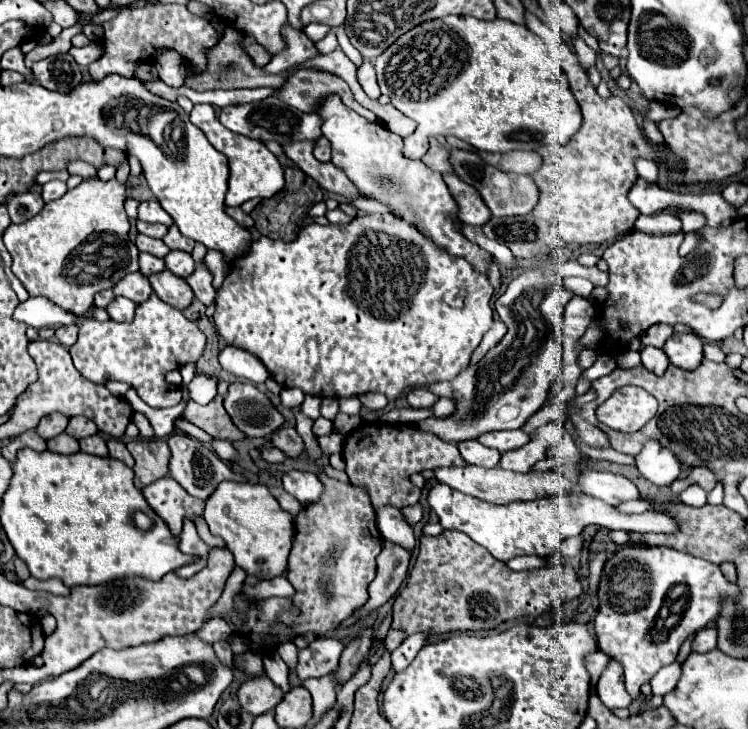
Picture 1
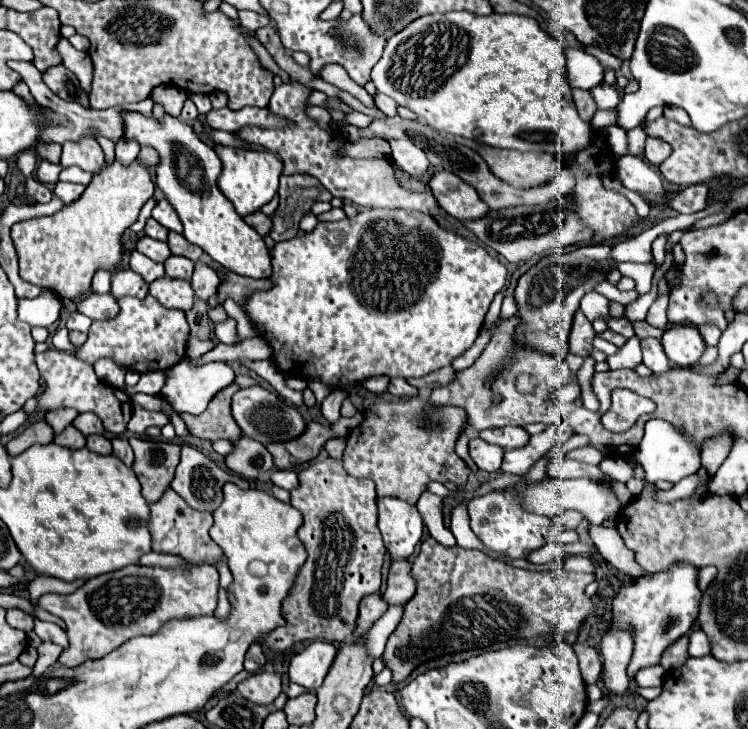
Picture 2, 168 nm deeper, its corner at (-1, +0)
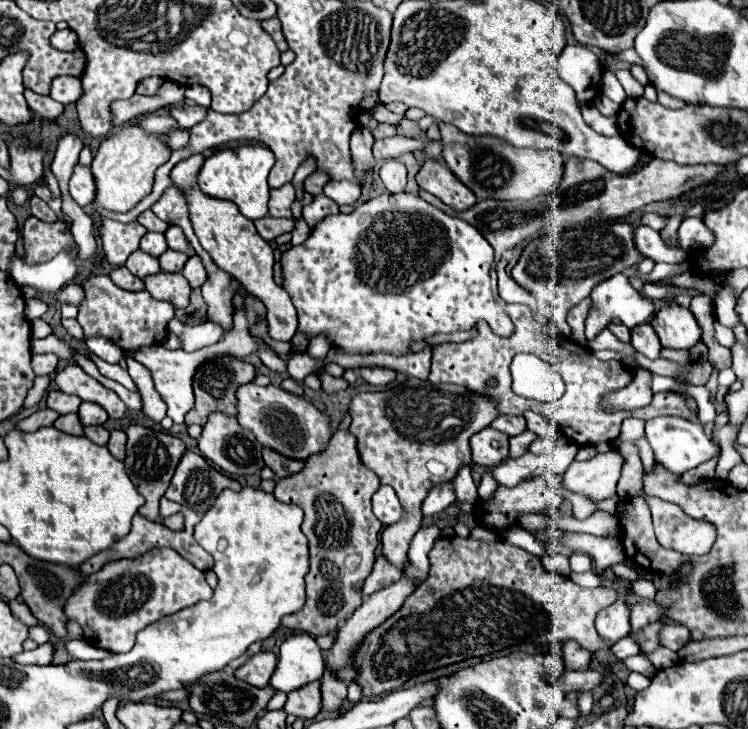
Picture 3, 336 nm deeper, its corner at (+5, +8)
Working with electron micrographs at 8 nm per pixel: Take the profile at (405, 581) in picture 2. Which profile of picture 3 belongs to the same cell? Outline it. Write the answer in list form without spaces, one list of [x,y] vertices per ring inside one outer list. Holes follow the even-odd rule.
[[[408,378],[394,390],[356,394],[350,402],[350,432],[358,442],[360,462],[376,472],[380,484],[392,486],[404,506],[402,520],[382,532],[382,554],[400,570],[408,560],[410,542],[421,526],[422,500],[430,488],[448,482],[462,464],[470,462],[470,436],[498,416],[496,406],[488,398],[466,392],[466,388],[456,384],[432,384],[428,380]],[[428,462],[436,462],[436,472],[428,468]]]

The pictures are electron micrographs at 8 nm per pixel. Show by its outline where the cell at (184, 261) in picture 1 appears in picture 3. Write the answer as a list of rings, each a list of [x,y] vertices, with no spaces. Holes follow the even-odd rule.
[[[168,248],[158,260],[160,260],[160,268],[164,272],[182,272],[188,256],[184,252],[176,252],[176,250]]]

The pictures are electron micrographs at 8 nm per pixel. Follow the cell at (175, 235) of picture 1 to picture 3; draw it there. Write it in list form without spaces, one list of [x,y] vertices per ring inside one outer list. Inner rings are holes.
[[[170,226],[170,228],[164,232],[164,236],[166,236],[166,240],[168,240],[168,248],[178,250],[178,252],[186,252],[186,256],[192,256],[192,254],[194,254],[194,248],[192,248],[192,244],[188,244],[182,228]]]

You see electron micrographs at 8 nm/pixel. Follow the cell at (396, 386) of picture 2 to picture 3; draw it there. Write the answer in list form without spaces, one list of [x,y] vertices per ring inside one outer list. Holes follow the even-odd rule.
[[[362,368],[360,376],[374,386],[382,386],[382,384],[396,380],[396,372],[388,370],[388,368]]]

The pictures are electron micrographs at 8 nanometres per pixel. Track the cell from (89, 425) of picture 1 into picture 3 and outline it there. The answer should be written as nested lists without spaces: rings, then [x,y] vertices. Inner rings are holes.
[[[82,402],[78,410],[78,418],[82,426],[100,426],[108,420],[108,414],[104,412],[104,408],[100,408],[94,402]]]

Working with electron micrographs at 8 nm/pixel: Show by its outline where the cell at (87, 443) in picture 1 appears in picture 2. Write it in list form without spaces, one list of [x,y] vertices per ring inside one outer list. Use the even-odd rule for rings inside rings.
[[[88,436],[86,440],[86,448],[96,452],[96,454],[112,454],[112,444],[106,436]]]

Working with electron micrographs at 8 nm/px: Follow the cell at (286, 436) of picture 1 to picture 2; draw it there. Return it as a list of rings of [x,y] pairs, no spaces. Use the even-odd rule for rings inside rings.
[[[356,414],[352,418],[340,418],[338,422],[324,426],[318,422],[310,422],[306,432],[290,442],[268,444],[268,452],[274,458],[274,466],[278,470],[294,470],[300,464],[306,464],[318,456],[322,446],[332,438],[346,438],[352,428],[362,422],[362,416]]]

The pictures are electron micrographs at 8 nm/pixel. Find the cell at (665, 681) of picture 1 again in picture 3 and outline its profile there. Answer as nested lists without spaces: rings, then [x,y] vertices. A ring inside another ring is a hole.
[[[632,672],[632,674],[628,676],[626,684],[628,684],[630,688],[634,688],[634,690],[644,690],[644,688],[648,688],[648,686],[650,686],[650,678],[648,678],[648,676],[642,676],[642,674]]]

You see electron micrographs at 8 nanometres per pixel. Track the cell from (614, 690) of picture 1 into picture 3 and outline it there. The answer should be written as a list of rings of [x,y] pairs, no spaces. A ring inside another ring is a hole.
[[[616,600],[596,616],[596,630],[602,640],[618,642],[630,632],[630,610],[622,600]]]

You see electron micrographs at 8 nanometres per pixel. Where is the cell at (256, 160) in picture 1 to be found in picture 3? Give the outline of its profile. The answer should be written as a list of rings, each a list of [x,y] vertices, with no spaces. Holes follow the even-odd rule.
[[[242,144],[234,148],[220,148],[204,162],[198,182],[208,196],[232,200],[246,218],[256,220],[268,214],[268,194],[270,194],[268,174],[272,166],[274,166],[274,152],[266,146]]]

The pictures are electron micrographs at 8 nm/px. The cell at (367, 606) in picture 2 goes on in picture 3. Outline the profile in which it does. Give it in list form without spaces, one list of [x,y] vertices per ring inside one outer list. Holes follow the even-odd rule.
[[[380,556],[374,564],[372,576],[368,576],[368,580],[364,582],[364,594],[372,594],[376,590],[382,590],[394,582],[398,582],[402,578],[402,570],[398,570],[396,566],[392,566],[384,556]]]

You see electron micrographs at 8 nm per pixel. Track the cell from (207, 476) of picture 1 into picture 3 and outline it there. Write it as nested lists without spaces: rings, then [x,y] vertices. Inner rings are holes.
[[[186,450],[164,496],[196,512],[206,512],[224,488],[240,490],[240,482],[212,468],[200,454]]]

